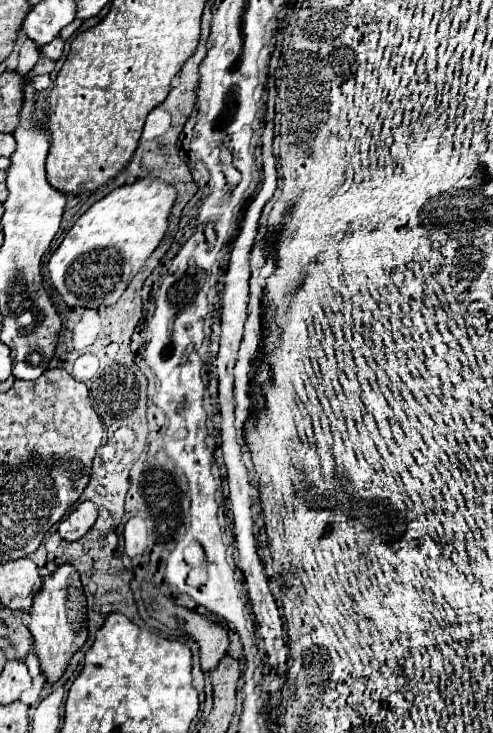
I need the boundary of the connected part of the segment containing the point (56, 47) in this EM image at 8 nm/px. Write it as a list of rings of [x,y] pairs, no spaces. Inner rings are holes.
[[[55,40],[55,42],[47,44],[47,48],[41,50],[41,56],[43,56],[43,58],[49,58],[49,60],[53,60],[53,62],[57,62],[57,60],[61,58],[61,54],[63,54],[63,46],[65,46],[63,40]]]

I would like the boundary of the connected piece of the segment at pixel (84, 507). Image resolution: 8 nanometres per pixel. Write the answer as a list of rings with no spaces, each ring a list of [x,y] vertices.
[[[89,500],[81,502],[67,518],[63,518],[59,522],[59,530],[57,532],[61,534],[63,540],[69,540],[69,542],[79,540],[95,524],[97,514],[99,514],[99,510],[97,510],[97,506],[93,502],[89,502]]]

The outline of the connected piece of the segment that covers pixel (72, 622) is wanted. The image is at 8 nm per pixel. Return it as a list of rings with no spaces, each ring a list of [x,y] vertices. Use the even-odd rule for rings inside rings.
[[[71,564],[59,566],[53,574],[49,574],[43,582],[39,596],[35,596],[35,604],[31,606],[29,630],[33,634],[35,654],[39,658],[45,682],[55,684],[69,666],[73,654],[83,648],[87,642],[87,602],[83,594],[83,586],[79,580],[79,572]]]

